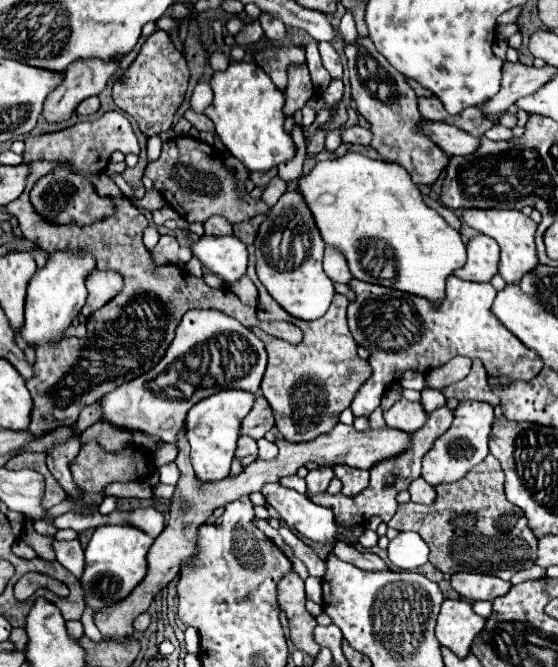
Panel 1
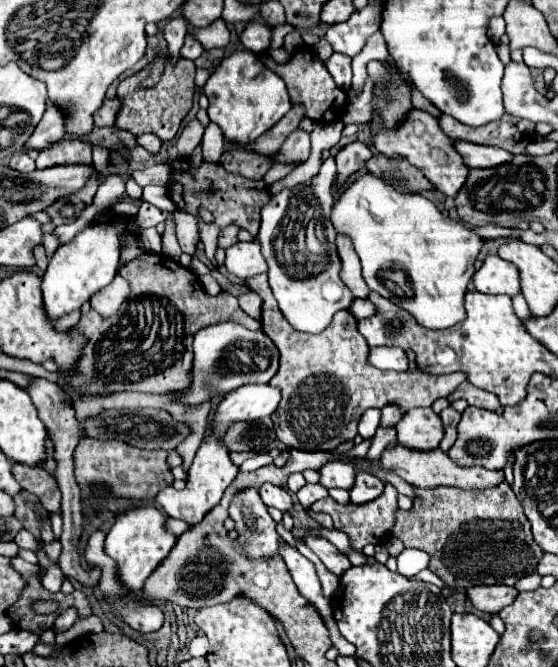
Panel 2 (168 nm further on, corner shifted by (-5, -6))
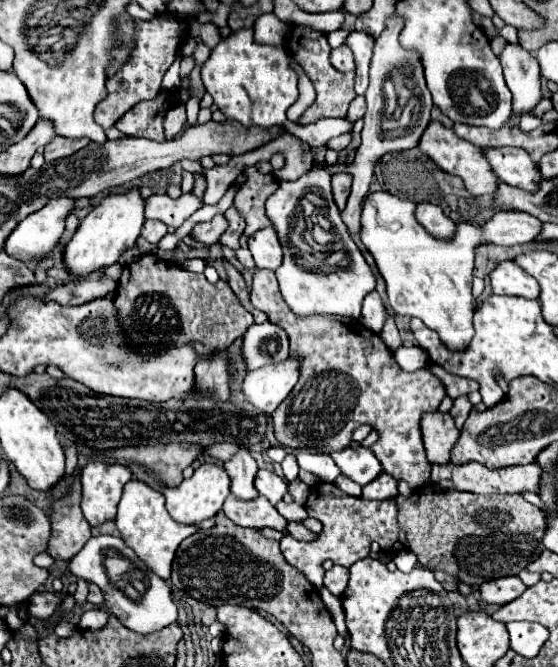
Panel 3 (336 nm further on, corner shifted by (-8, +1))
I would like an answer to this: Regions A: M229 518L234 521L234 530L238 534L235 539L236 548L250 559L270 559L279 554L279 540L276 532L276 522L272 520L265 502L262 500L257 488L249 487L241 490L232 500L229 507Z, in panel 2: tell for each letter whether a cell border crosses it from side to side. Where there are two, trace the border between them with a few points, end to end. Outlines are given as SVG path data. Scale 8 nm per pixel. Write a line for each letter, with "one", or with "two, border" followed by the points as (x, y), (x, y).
A: one

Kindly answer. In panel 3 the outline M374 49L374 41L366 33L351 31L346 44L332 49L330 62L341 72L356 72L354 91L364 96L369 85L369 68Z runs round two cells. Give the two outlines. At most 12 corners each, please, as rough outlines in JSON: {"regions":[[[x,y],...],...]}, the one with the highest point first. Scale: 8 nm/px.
{"regions":[[[351,31],[346,45],[354,56],[354,91],[364,96],[374,41]],[[346,44],[331,50],[330,62],[341,72],[354,72],[354,56]]]}

